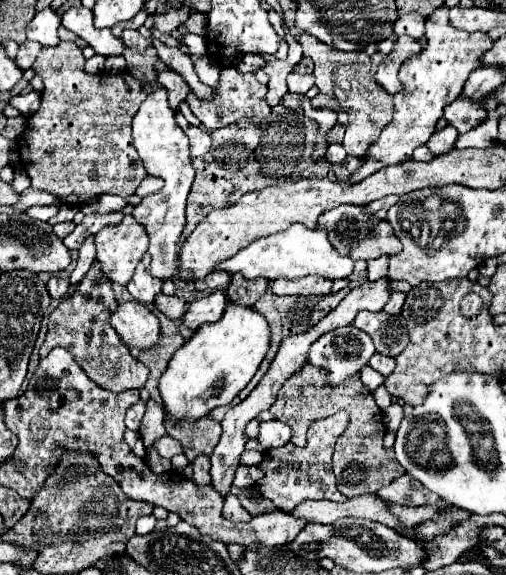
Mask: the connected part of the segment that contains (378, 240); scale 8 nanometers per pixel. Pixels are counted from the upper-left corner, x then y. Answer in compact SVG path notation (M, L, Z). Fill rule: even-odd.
M381 221L373 227L373 231L369 233L367 239L363 239L353 251L351 251L351 259L353 261L371 261L371 259L377 259L381 255L395 255L395 253L401 253L403 245L401 241L395 237L391 225L387 221Z

